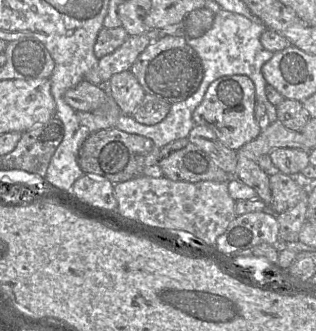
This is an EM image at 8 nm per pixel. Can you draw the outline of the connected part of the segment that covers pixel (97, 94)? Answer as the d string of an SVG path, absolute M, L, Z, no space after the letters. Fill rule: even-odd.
M82 80L65 92L64 100L75 111L93 112L103 106L108 96L106 86L98 86Z

